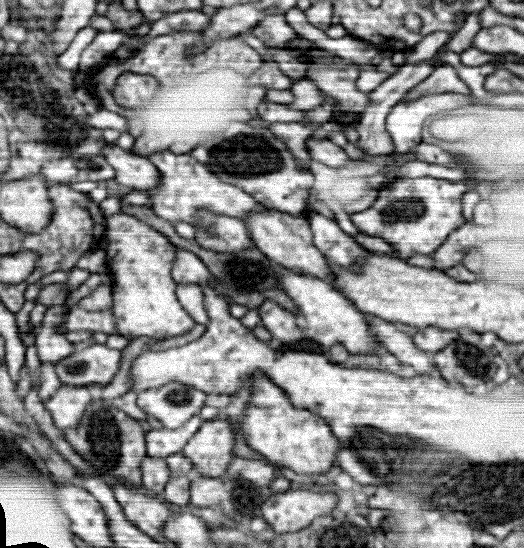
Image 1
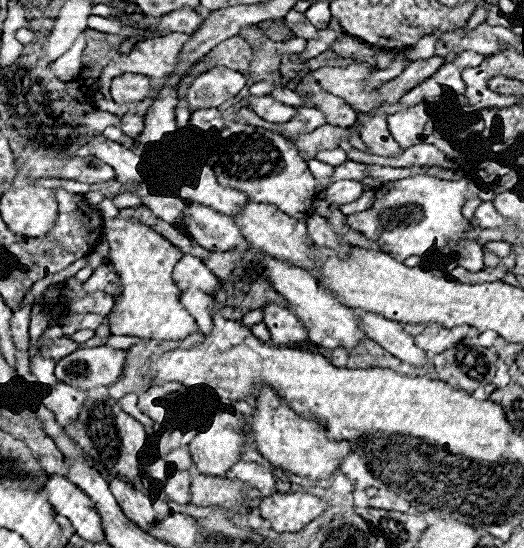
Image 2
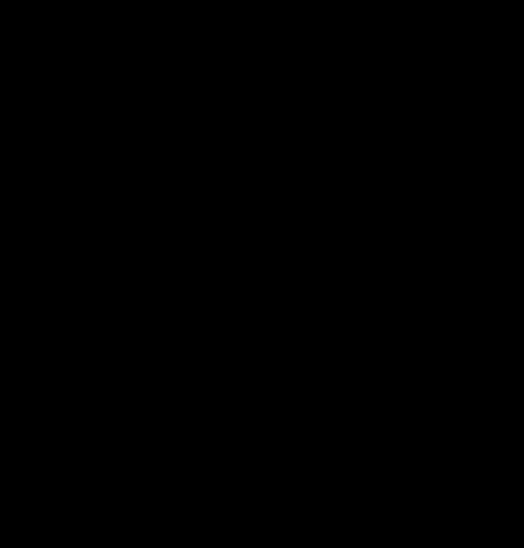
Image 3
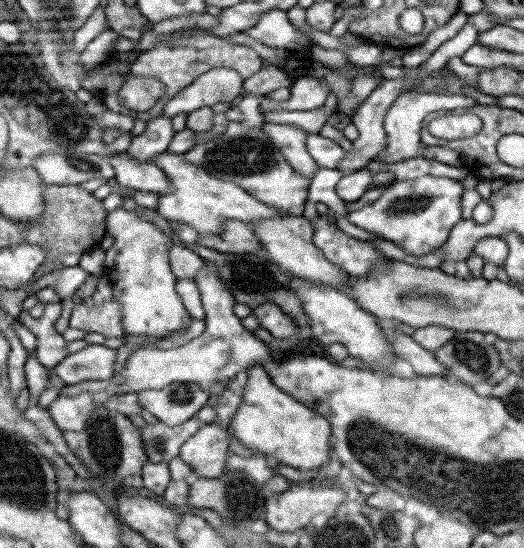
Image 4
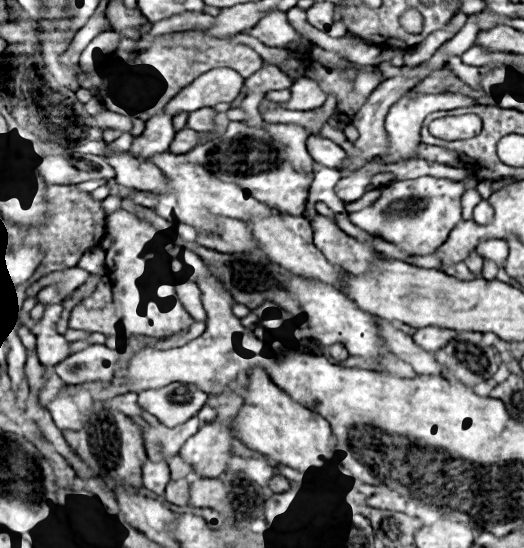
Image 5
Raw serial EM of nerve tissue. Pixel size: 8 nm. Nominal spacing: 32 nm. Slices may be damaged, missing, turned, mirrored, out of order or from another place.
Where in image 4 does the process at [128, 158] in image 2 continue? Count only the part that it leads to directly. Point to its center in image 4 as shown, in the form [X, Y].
[144, 177]

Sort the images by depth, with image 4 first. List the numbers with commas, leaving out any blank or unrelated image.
4, 5, 1, 2

